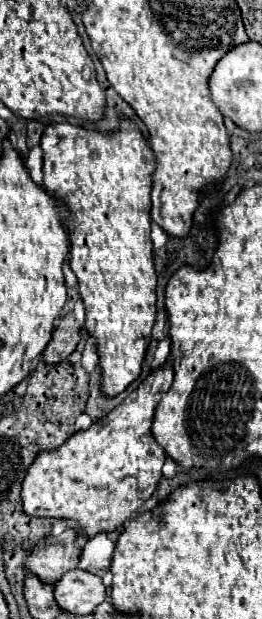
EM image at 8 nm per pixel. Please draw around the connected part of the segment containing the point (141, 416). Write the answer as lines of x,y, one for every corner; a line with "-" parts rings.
171,361
153,371
115,411
105,415
101,421
93,423
87,431
79,431
69,437
57,451
43,451
27,471
21,485
23,511
33,517
53,517
53,519
73,519
77,521
75,531
87,535
87,539
99,533
111,533
129,521
153,495
161,479
161,467
165,463
163,447
151,435
151,421
155,407
163,391
169,391
173,383

